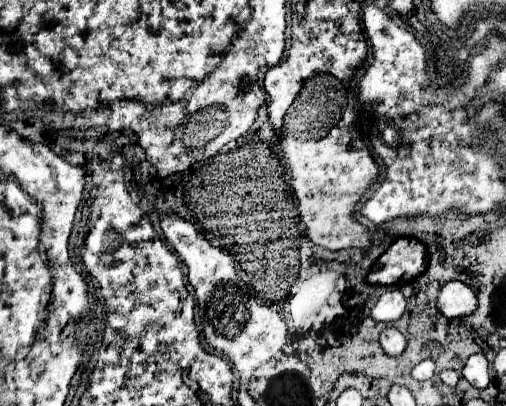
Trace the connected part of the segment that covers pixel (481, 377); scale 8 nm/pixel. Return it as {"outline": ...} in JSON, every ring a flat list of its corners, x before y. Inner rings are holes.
{"outline":[[477,353,477,355,471,355,463,367,463,377,477,389,485,389,489,385,489,371,487,371,489,363,485,359,483,353]]}

